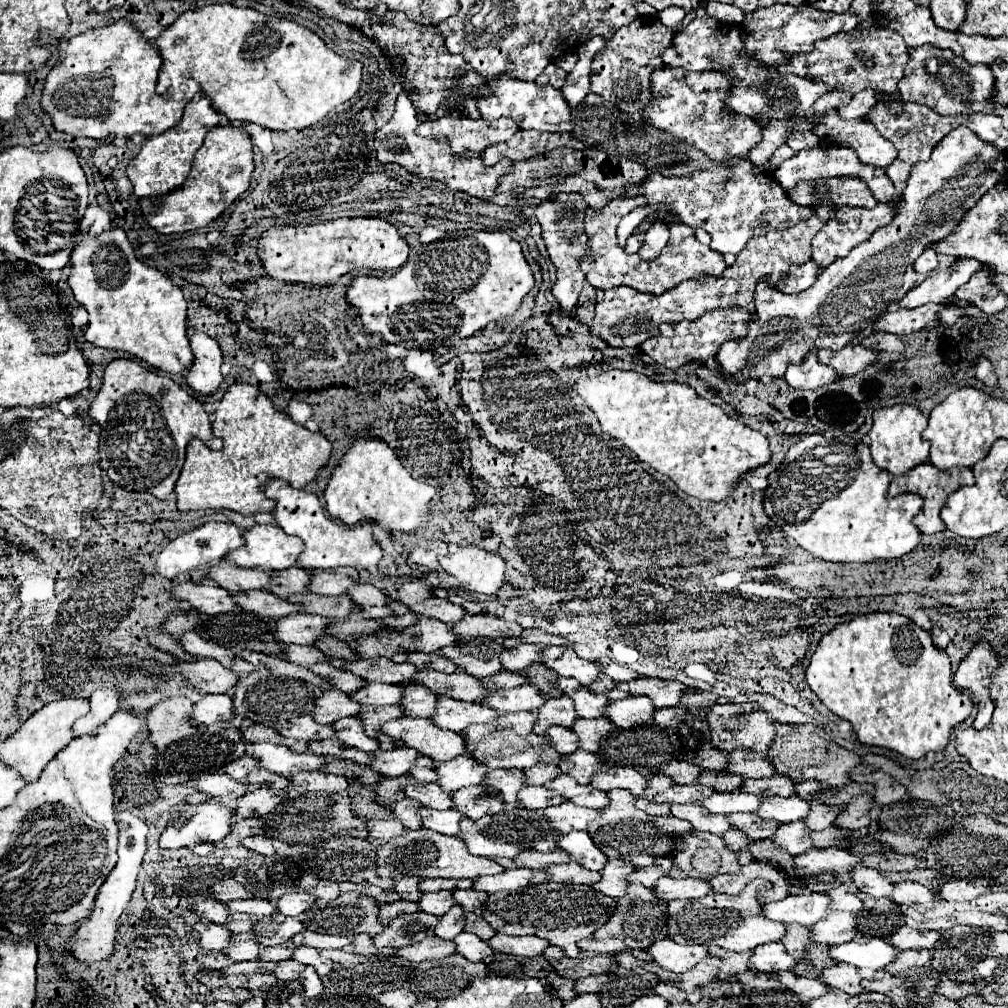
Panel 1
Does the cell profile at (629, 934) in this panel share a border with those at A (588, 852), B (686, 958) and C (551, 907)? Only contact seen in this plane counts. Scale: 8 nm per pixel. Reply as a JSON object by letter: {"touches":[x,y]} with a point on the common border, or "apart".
{"A":"apart","B":{"touches":[655,941]},"C":{"touches":[607,920]}}

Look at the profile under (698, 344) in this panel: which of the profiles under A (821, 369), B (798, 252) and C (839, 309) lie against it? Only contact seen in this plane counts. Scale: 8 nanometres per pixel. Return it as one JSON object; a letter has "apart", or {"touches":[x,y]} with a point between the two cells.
{"A":"apart","B":{"touches":[694,319]},"C":{"touches":[737,338]}}

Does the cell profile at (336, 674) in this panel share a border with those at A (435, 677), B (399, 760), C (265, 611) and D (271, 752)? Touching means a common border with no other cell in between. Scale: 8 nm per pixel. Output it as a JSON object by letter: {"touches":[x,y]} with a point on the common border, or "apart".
{"A":"apart","B":"apart","C":"apart","D":"apart"}

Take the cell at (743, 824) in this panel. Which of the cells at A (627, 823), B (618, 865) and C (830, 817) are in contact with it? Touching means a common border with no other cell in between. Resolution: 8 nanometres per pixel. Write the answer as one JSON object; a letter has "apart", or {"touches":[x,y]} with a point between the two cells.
{"A":"apart","B":"apart","C":"apart"}

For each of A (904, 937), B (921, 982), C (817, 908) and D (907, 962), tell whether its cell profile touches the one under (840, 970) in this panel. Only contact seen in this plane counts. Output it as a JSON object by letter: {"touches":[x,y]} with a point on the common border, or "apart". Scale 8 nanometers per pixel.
{"A":"apart","B":{"touches":[861,980]},"C":"apart","D":"apart"}

